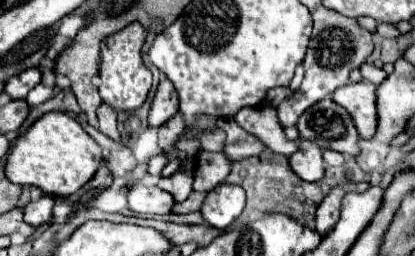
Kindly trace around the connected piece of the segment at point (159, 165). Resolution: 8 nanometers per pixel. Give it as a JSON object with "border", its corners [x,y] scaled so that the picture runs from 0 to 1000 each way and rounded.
{"border":[[[381,598],[371,621],[361,621],[361,637],[357,637],[357,684],[381,684],[390,660],[395,660],[395,645],[405,637],[405,621],[395,613],[395,598]]]}

